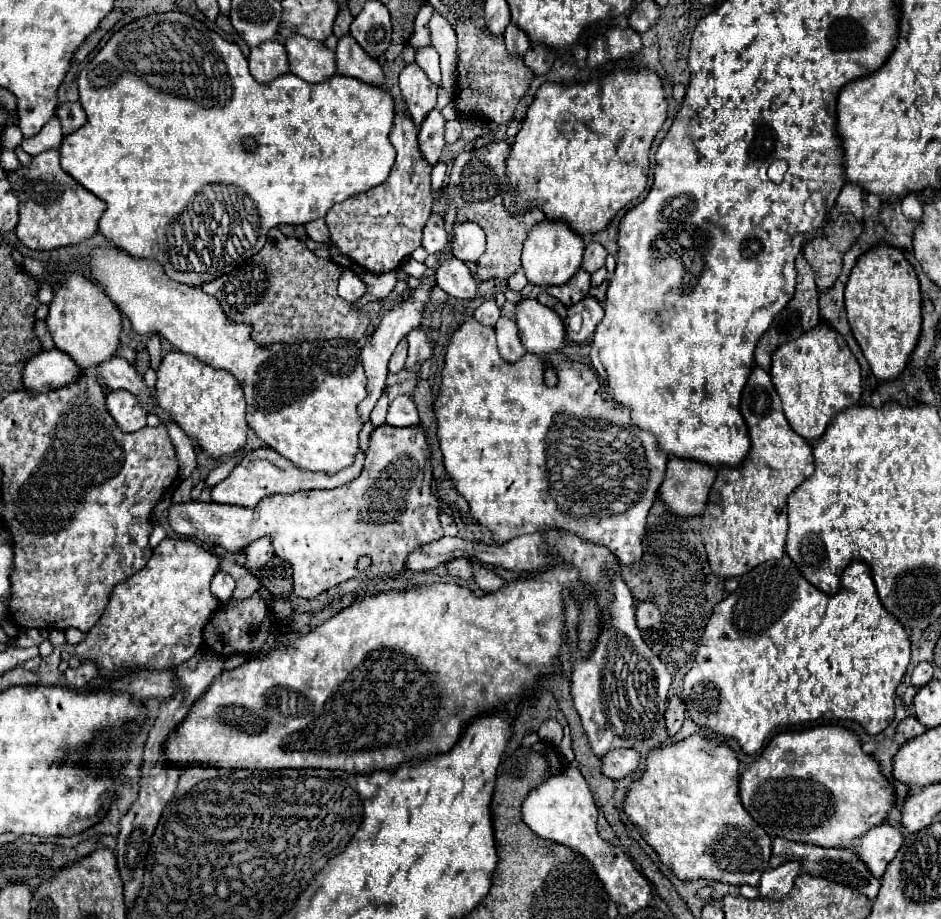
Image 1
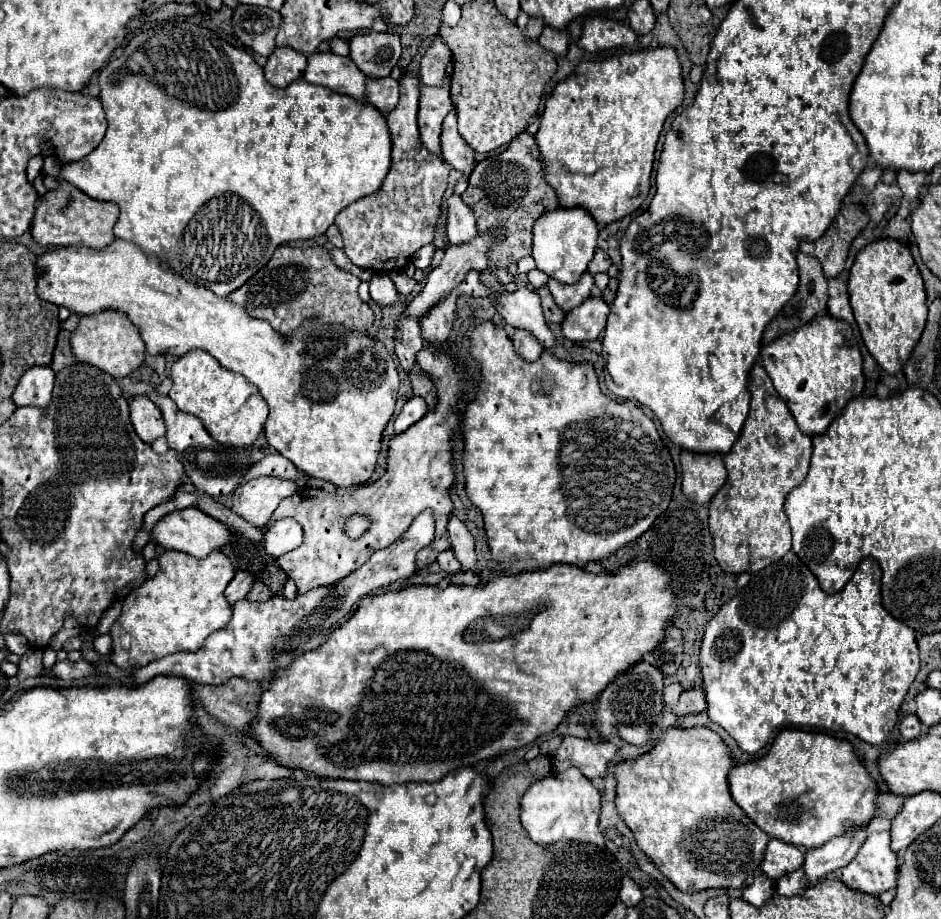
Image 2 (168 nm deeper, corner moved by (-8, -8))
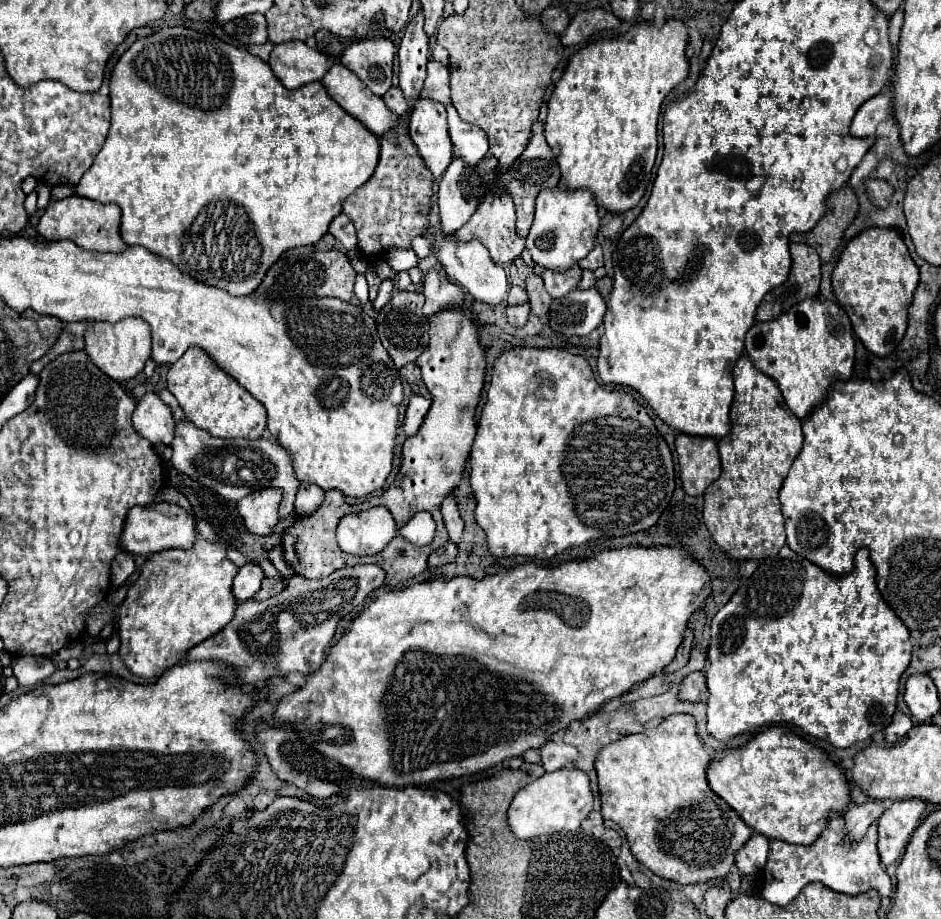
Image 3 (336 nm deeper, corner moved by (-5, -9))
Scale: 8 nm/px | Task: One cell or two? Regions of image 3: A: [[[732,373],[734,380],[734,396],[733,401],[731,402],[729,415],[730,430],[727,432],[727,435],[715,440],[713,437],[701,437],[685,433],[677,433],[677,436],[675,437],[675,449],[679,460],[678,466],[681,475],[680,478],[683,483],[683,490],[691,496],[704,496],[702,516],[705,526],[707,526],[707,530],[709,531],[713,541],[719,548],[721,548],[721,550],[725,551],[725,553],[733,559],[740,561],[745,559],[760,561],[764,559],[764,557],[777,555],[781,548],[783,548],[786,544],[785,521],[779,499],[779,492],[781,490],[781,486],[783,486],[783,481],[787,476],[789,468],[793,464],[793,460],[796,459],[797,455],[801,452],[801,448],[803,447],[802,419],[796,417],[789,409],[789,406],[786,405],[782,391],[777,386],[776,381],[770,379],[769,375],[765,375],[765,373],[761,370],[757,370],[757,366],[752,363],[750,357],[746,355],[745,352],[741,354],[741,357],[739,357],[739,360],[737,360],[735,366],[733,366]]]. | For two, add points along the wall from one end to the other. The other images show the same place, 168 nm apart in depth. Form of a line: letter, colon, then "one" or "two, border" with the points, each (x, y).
A: two, border (718, 440), (717, 450), (721, 471), (718, 477), (704, 491), (704, 495)

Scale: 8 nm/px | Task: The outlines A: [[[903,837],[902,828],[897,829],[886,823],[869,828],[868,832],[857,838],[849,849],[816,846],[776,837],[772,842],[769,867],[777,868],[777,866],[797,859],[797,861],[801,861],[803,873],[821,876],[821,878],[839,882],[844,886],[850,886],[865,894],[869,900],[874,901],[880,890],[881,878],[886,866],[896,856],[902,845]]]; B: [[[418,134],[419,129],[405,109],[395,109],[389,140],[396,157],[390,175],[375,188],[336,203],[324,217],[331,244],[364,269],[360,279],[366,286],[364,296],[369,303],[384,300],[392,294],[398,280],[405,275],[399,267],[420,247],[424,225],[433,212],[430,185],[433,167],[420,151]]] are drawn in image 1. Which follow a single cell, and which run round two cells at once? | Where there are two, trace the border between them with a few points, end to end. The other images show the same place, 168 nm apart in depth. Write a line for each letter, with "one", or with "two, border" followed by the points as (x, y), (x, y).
A: two, border (850, 847), (871, 874), (880, 879)
B: two, border (398, 267), (380, 273), (364, 269)

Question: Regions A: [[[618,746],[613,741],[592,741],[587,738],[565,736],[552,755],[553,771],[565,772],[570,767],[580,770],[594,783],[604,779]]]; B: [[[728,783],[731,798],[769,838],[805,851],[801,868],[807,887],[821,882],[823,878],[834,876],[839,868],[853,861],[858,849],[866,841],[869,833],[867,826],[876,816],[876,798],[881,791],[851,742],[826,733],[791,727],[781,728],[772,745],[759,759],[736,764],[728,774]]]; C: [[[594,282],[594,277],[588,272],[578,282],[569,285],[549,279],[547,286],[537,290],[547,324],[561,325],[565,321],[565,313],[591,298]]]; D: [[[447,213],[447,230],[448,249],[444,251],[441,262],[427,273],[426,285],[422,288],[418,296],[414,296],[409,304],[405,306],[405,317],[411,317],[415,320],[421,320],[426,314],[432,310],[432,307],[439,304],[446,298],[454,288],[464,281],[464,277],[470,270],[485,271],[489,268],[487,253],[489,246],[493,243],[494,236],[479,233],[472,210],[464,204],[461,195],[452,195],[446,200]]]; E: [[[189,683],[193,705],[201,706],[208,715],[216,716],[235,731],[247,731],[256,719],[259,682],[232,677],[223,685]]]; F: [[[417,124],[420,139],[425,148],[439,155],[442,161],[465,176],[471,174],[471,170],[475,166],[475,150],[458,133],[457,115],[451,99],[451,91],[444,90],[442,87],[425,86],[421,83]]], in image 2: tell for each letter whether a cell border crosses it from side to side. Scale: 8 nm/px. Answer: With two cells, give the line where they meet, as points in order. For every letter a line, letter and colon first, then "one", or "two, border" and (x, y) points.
A: one
B: two, border (866, 829), (861, 828), (854, 832), (832, 837), (820, 847), (813, 847), (805, 851)
C: two, border (547, 286), (555, 303), (564, 313)
D: two, border (478, 232), (468, 243), (449, 245)
E: one
F: two, border (453, 109), (442, 120), (439, 133), (440, 155)

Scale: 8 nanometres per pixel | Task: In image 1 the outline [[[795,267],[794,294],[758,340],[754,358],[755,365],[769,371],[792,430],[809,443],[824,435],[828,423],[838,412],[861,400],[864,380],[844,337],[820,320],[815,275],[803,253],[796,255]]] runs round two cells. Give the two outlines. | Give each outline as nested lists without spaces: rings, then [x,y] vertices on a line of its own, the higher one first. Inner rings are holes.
[[[803,253],[796,255],[795,267],[797,276],[795,278],[796,286],[794,294],[791,300],[788,301],[788,304],[784,306],[783,310],[774,317],[772,324],[764,331],[755,348],[755,365],[760,366],[763,370],[770,371],[772,351],[776,350],[777,346],[781,346],[781,343],[786,343],[789,339],[797,338],[804,331],[812,330],[813,327],[821,324],[819,291],[816,285],[815,275],[809,262],[804,258]]]
[[[821,322],[772,351],[770,379],[792,430],[808,443],[824,435],[828,423],[838,412],[861,400],[864,380],[860,365],[850,350],[839,332]]]

